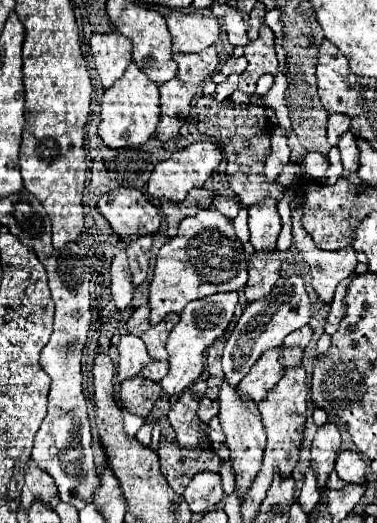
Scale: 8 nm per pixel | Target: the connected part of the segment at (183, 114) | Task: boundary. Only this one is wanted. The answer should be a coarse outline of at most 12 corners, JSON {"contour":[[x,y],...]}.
{"contour":[[210,45],[174,53],[178,75],[160,85],[156,137],[174,139],[200,83],[218,67]]}

